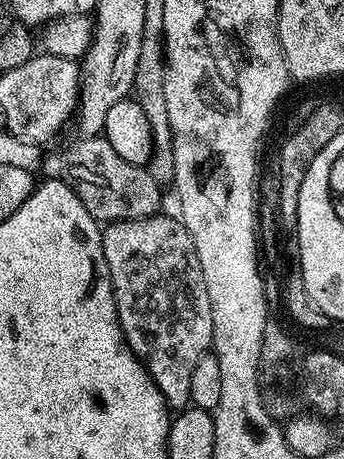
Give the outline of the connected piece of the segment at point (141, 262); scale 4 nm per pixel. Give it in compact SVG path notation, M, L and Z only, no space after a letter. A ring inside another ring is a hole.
M166 214L148 216L142 220L116 220L113 223L106 223L101 233L103 242L103 258L107 258L107 270L111 274L111 286L113 287L113 297L117 307L117 317L121 323L121 332L125 335L125 341L129 343L129 348L136 356L137 362L143 367L149 377L159 388L166 404L170 409L181 410L189 404L191 398L191 373L195 371L195 366L199 358L210 355L213 346L213 319L211 318L211 298L207 298L207 286L203 282L203 274L199 266L199 258L195 254L195 246L191 234L186 230L180 219L173 220Z

